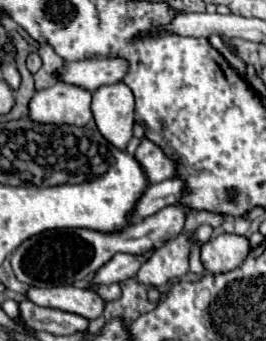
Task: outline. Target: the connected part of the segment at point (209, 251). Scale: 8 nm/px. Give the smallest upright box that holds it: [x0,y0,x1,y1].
[201,234,249,272]

